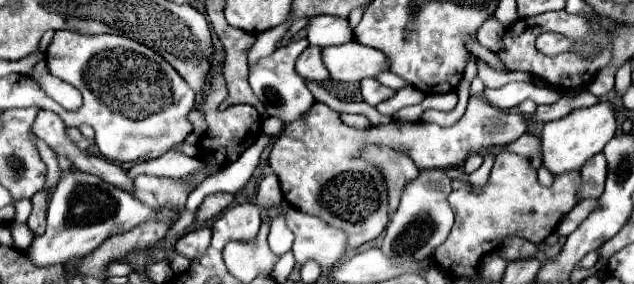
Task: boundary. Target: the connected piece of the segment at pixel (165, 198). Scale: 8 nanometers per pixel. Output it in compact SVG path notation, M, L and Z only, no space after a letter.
M192 173L184 179L166 179L166 177L152 177L152 175L140 175L134 179L132 197L138 199L144 205L150 205L154 209L160 209L164 205L174 205L176 209L184 207L188 193L204 181L204 173Z

